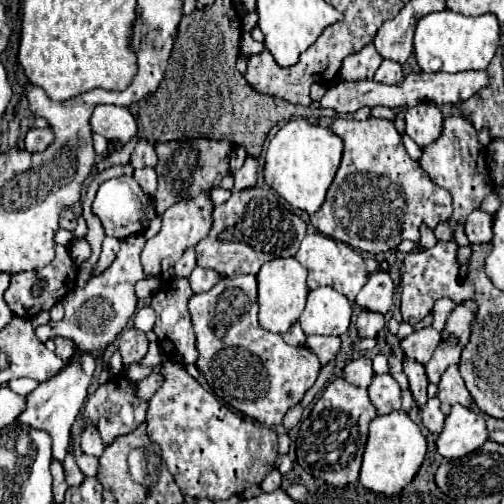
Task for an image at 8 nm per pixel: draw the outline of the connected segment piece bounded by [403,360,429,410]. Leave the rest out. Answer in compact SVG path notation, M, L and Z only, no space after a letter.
M403 360L403 370L409 378L409 390L413 392L415 404L421 410L427 402L427 384L429 384L425 368L423 368L423 364L415 364L413 360Z

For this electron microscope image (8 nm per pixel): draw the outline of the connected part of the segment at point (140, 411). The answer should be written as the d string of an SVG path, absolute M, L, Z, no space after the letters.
M115 376L111 378L107 384L99 386L95 390L93 396L89 396L91 400L87 400L85 404L85 422L93 422L97 426L97 430L101 432L103 444L111 444L117 436L127 434L131 430L135 430L141 422L145 422L145 412L147 412L147 402L137 398L135 394L135 384L131 380L127 380L125 376Z

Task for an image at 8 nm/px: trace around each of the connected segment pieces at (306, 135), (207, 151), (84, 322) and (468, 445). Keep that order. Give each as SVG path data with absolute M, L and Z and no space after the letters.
M305 118L289 120L279 128L275 138L269 142L265 156L265 184L271 186L279 196L283 196L293 208L305 210L307 214L315 214L331 186L335 172L341 162L343 142L329 128L309 124Z
M187 138L187 140L173 140L173 142L163 142L155 144L157 146L157 178L159 186L153 196L155 208L159 214L163 214L169 206L181 202L181 200L191 200L197 198L201 192L209 192L211 188L219 186L223 176L229 172L229 156L233 152L233 142L223 138L223 140L211 140L211 138Z
M131 234L125 240L121 240L121 250L117 258L111 262L111 266L105 268L101 274L93 276L85 288L75 288L61 300L61 304L65 306L65 320L55 322L51 328L39 326L35 330L39 340L47 342L47 338L55 340L57 336L63 336L73 340L75 346L81 350L107 348L117 338L117 334L127 326L129 318L135 314L137 308L135 282L147 278L139 258L145 242L147 240L143 234Z
M455 404L445 418L445 428L437 440L437 450L441 456L455 460L479 448L487 438L489 432L483 414L475 412L473 408Z

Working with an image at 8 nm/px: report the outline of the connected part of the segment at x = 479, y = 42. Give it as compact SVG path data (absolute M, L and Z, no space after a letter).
M449 10L431 12L417 22L415 56L423 72L485 70L495 56L499 34L499 22L493 14L481 14L473 18Z

